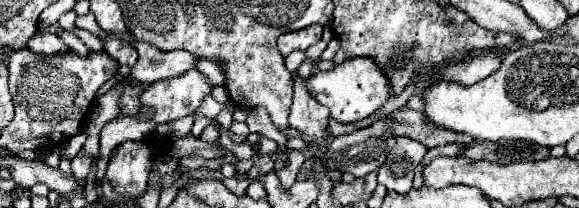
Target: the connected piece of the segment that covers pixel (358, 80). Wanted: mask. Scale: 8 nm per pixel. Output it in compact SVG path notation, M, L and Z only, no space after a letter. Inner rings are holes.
M352 58L352 60L346 60L334 66L328 72L316 72L306 80L306 88L310 96L320 100L330 110L330 116L342 124L350 124L350 122L368 118L390 96L388 80L382 74L382 70L376 66L376 62L372 62L372 58Z

